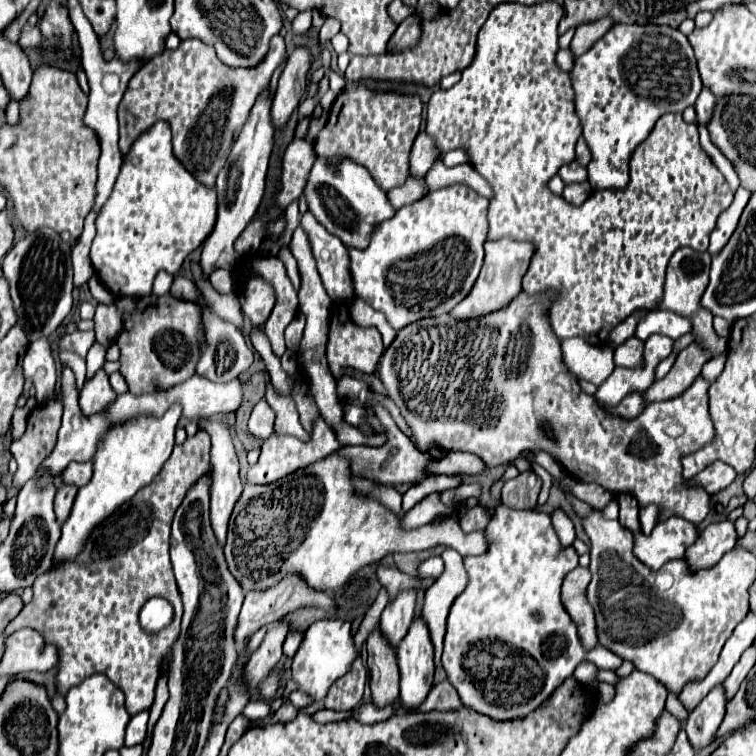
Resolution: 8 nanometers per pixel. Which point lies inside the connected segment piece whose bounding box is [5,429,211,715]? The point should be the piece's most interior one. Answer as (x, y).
(89, 608)

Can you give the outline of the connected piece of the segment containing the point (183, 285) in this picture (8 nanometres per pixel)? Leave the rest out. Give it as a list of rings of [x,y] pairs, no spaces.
[[[177,275],[177,277],[175,277],[175,281],[173,281],[173,285],[171,285],[171,295],[173,295],[173,297],[177,297],[177,299],[195,301],[195,299],[199,299],[199,297],[201,297],[201,291],[199,291],[199,287],[197,287],[197,283],[195,283],[195,281],[185,279],[185,277]]]

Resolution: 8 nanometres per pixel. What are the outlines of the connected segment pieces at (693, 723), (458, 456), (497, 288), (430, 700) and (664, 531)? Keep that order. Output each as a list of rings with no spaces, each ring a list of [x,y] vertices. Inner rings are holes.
[[[717,685],[687,717],[685,731],[695,751],[707,747],[715,739],[715,731],[719,729],[723,715],[725,715],[725,693],[723,685]]]
[[[447,453],[443,459],[435,461],[429,467],[431,475],[481,475],[487,471],[487,465],[471,453]]]
[[[509,237],[487,241],[485,243],[485,259],[479,273],[479,279],[475,281],[469,295],[455,305],[455,309],[449,311],[453,319],[479,319],[483,315],[489,315],[491,311],[499,311],[499,307],[505,307],[521,293],[521,277],[525,275],[529,267],[529,259],[533,253],[533,245],[527,241],[515,241]]]
[[[443,681],[439,685],[435,685],[427,697],[427,701],[417,709],[417,711],[447,711],[447,709],[457,709],[461,705],[459,693],[455,691],[455,687],[449,681]]]
[[[677,515],[655,525],[651,535],[635,535],[635,557],[651,569],[659,569],[671,559],[681,559],[691,543],[699,537],[695,523]]]

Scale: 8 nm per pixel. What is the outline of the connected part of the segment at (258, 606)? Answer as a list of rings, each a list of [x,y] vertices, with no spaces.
[[[289,573],[289,577],[283,579],[281,583],[277,583],[275,587],[265,589],[265,591],[247,593],[245,601],[243,601],[243,607],[241,607],[241,613],[239,613],[239,619],[237,619],[237,627],[235,627],[235,645],[237,645],[237,649],[241,649],[245,639],[249,639],[261,627],[265,627],[269,623],[275,623],[275,621],[283,619],[287,613],[297,611],[301,607],[319,607],[323,611],[333,611],[337,607],[337,603],[335,603],[335,599],[331,595],[309,589],[301,581],[301,578],[297,577],[297,573]]]

